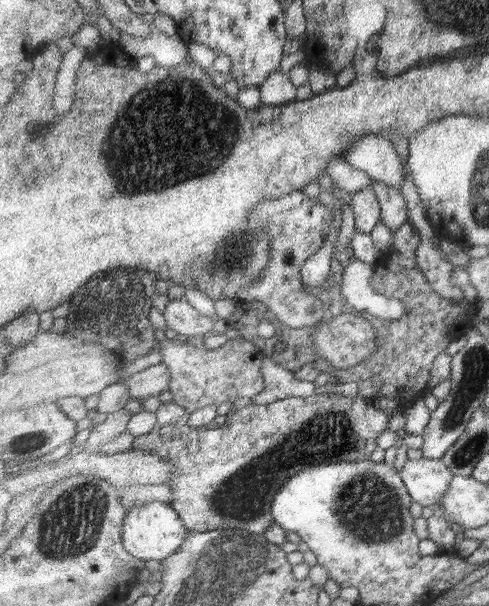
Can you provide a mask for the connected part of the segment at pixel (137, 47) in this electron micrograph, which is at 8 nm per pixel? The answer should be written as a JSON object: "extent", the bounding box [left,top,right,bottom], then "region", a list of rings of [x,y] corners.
{"extent":[120,30,188,68],"region":[[[152,30],[146,37],[123,36],[120,43],[133,59],[151,56],[162,68],[181,65],[188,47],[181,35],[165,36],[158,30]]]}

